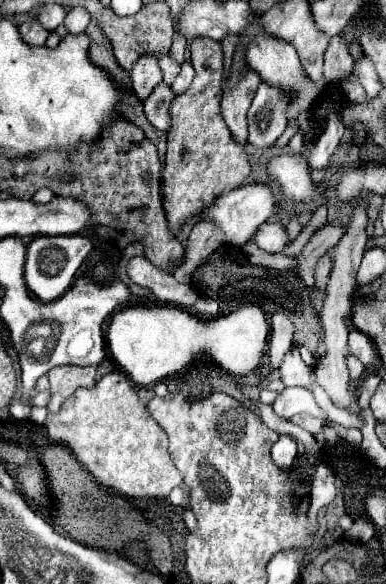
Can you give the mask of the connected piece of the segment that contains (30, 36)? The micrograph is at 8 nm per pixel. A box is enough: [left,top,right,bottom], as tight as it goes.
[19,18,49,46]

